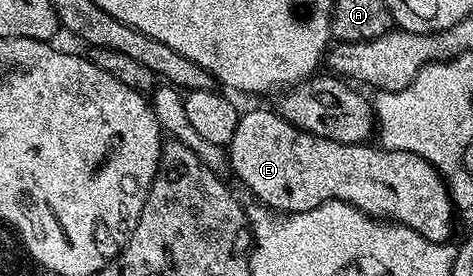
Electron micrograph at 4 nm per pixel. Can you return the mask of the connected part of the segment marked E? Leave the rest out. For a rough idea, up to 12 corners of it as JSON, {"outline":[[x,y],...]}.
{"outline":[[241,112],[226,161],[269,210],[345,201],[431,241],[454,206],[418,155]]}

